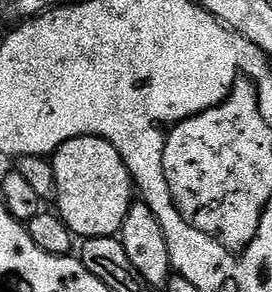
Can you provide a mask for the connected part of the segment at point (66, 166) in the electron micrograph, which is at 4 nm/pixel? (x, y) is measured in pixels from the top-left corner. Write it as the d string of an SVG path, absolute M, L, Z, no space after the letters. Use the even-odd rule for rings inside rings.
M77 137L62 144L52 154L52 160L58 192L56 212L75 238L121 234L136 190L124 159L120 159L120 151L116 151L116 147L102 137Z

